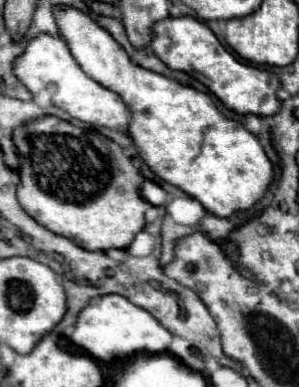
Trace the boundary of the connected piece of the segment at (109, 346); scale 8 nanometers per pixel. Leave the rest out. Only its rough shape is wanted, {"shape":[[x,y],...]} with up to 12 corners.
{"shape":[[120,294],[80,310],[70,340],[110,362],[172,334]]}

